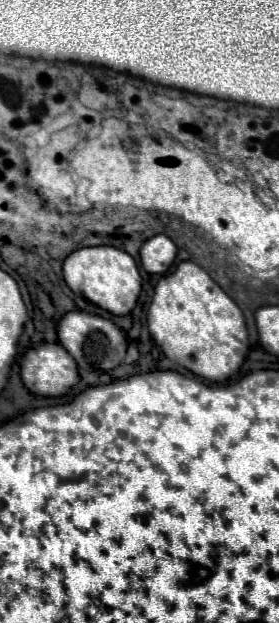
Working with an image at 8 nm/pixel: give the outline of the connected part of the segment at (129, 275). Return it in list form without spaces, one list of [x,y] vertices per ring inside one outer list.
[[[93,246],[93,248],[79,248],[71,252],[63,262],[63,276],[67,286],[79,294],[85,296],[89,302],[97,304],[99,308],[115,314],[125,316],[129,314],[139,298],[141,292],[141,276],[135,260],[113,246]]]

